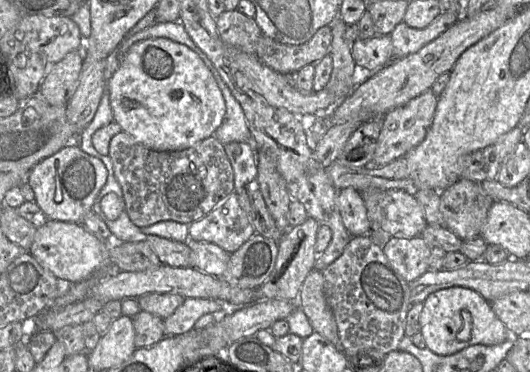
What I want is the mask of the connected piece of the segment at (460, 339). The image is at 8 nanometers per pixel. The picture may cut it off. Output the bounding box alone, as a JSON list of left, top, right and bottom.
[419,286,513,355]

